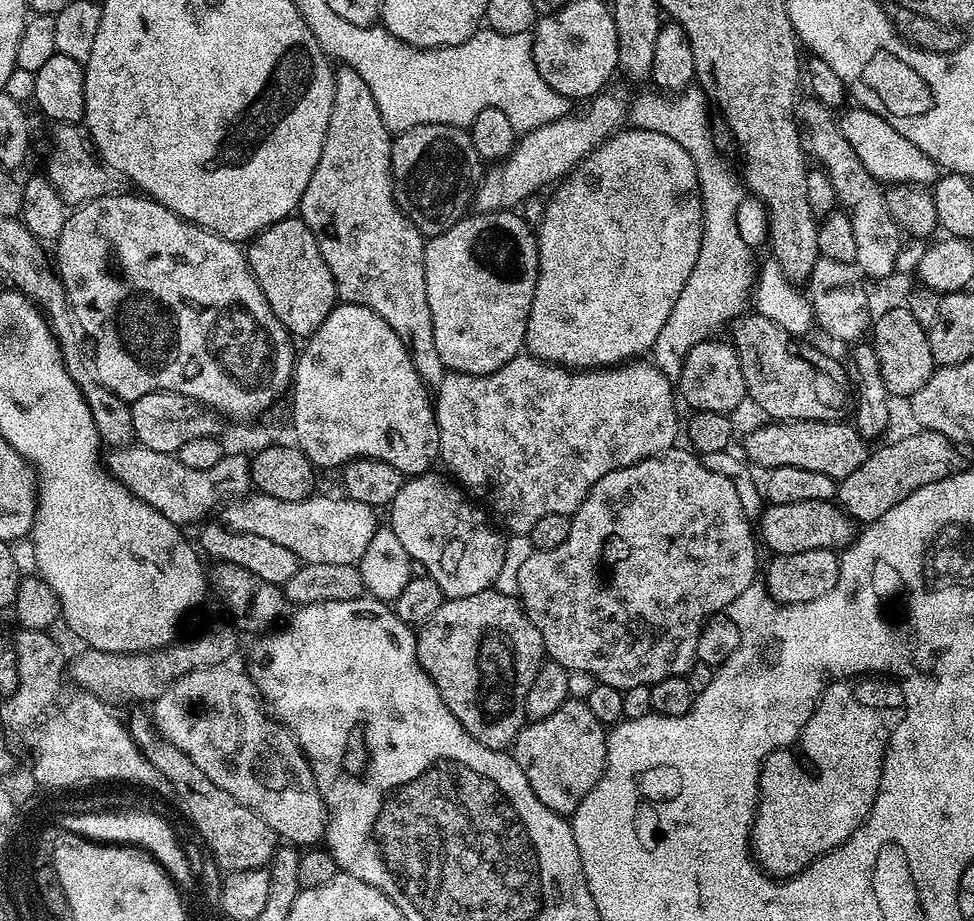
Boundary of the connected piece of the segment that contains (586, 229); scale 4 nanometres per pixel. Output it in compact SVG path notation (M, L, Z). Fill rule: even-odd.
M629 127L599 144L559 181L558 187L560 189L557 190L556 197L549 202L548 209L544 212L544 221L541 222L540 228L538 224L540 265L534 302L530 306L528 329L524 335L527 351L537 360L547 360L549 364L559 364L560 367L569 370L606 368L631 362L651 353L658 334L670 318L670 310L674 310L678 294L682 294L682 286L686 286L686 278L690 278L694 264L698 262L700 247L703 244L704 197L700 191L696 164L690 158L690 154L686 154L686 150L682 150L682 146L674 142L674 138L666 138L666 134L651 132L649 128Z

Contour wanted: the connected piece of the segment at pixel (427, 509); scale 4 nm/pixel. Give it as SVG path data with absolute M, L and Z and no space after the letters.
M427 472L421 476L409 477L402 489L392 499L389 505L389 527L394 530L410 554L412 560L422 564L424 571L438 582L440 590L447 599L469 597L470 594L485 592L491 589L496 582L502 561L505 558L505 539L500 536L486 520L485 514L449 477L442 477L435 472Z

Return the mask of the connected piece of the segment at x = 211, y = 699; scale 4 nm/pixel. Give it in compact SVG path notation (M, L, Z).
M225 663L195 669L173 680L151 705L154 727L163 739L182 750L214 786L226 790L230 798L258 814L281 841L292 846L319 845L326 836L328 809L324 806L312 767L292 731L266 711L256 681L247 671L232 667Z

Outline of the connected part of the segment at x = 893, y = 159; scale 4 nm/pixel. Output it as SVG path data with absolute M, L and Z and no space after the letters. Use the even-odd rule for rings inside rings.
M859 106L850 108L843 113L844 117L842 115L839 117L838 123L846 142L850 142L854 154L858 154L862 166L870 170L872 177L879 180L884 186L894 184L935 185L938 179L936 164L922 150L918 150L918 146L914 146L910 138L902 138L902 134L898 134L898 130L894 130L894 126L890 126L890 122L886 122L884 117Z

